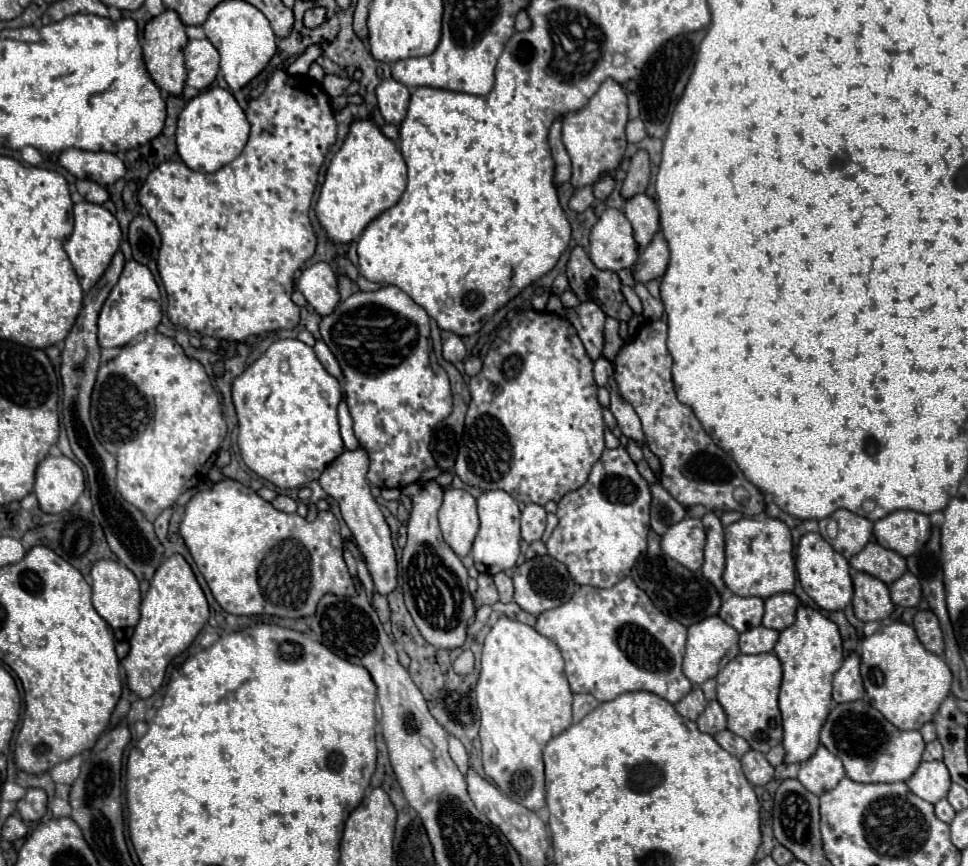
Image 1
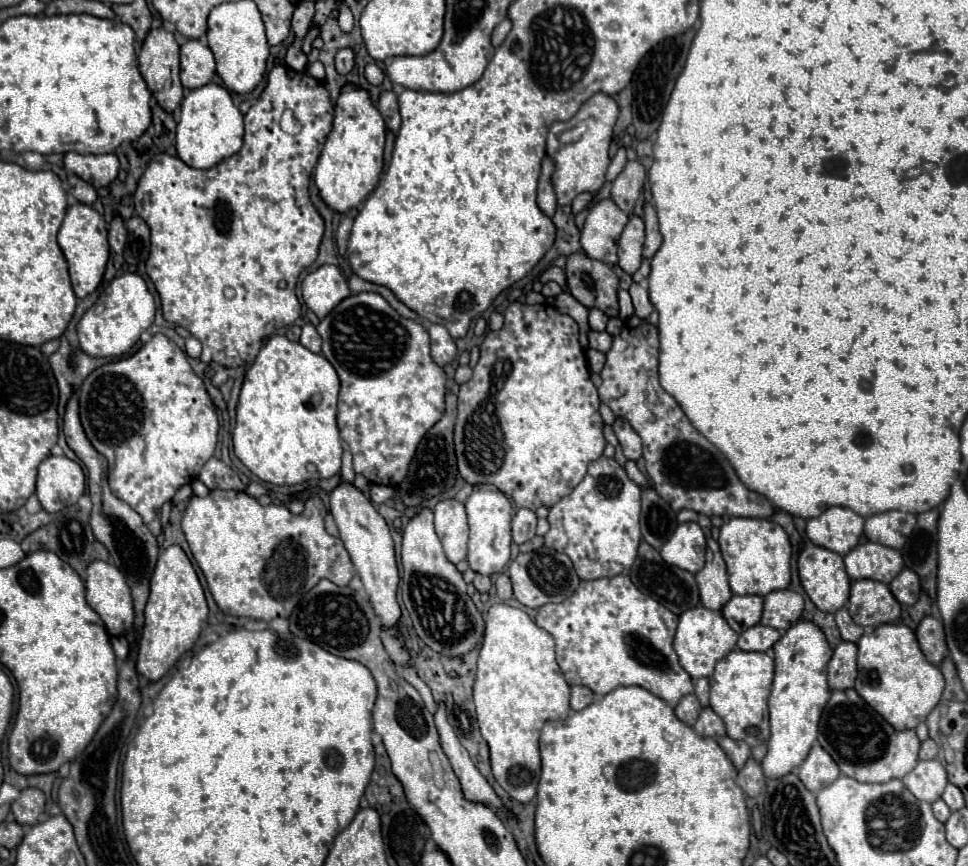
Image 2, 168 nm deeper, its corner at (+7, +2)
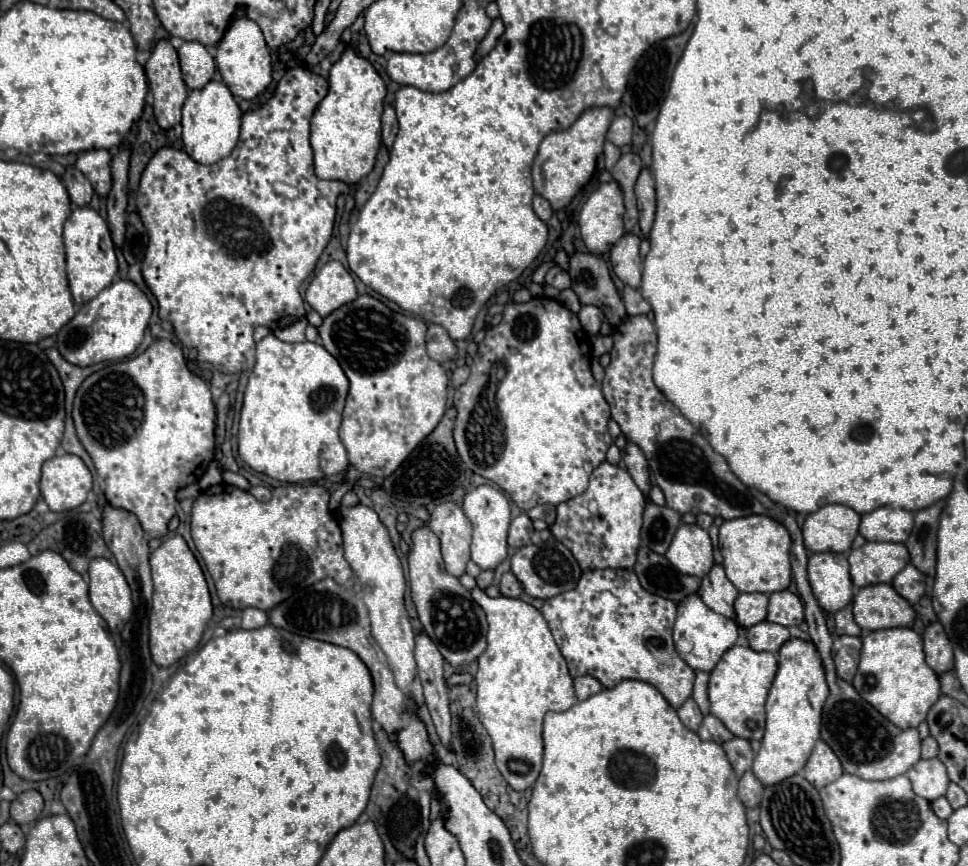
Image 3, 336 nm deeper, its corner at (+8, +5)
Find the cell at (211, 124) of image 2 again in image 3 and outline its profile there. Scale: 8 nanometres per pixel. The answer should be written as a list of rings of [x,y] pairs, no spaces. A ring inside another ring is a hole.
[[[208,82],[200,90],[192,90],[182,106],[182,142],[186,152],[200,164],[214,164],[226,158],[240,136],[242,110],[232,92],[222,82]]]

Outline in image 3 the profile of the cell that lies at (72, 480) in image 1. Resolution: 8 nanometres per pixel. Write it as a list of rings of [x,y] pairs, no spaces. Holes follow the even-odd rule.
[[[64,454],[44,462],[40,490],[52,512],[64,512],[86,502],[92,482],[92,474],[82,458]]]

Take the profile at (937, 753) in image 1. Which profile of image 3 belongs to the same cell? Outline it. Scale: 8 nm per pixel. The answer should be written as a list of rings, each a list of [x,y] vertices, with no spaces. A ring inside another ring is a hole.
[[[928,736],[926,740],[922,740],[922,758],[936,758],[938,756],[938,744],[932,736]]]

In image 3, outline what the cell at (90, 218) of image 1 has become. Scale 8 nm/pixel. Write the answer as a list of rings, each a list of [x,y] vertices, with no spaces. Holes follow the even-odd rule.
[[[90,206],[74,208],[64,224],[64,246],[66,246],[66,272],[68,272],[72,300],[74,304],[84,306],[100,290],[108,288],[114,282],[114,276],[118,274],[118,258],[108,224]]]

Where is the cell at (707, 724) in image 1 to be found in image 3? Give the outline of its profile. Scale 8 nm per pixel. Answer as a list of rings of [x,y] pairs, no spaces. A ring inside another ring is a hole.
[[[712,714],[704,716],[704,722],[702,722],[700,730],[698,730],[698,736],[702,740],[712,740],[712,742],[718,742],[718,744],[724,744],[724,742],[734,738],[734,734]]]

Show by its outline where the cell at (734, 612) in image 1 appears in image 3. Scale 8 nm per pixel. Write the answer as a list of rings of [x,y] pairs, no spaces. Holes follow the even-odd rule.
[[[740,594],[734,604],[736,610],[736,624],[742,628],[754,626],[762,620],[766,620],[768,612],[768,594]]]

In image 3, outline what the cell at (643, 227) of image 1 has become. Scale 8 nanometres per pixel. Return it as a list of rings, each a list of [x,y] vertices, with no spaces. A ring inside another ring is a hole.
[[[626,234],[610,252],[610,264],[614,274],[626,286],[632,286],[632,288],[638,288],[642,278],[638,246],[640,246],[640,238],[636,234]]]

